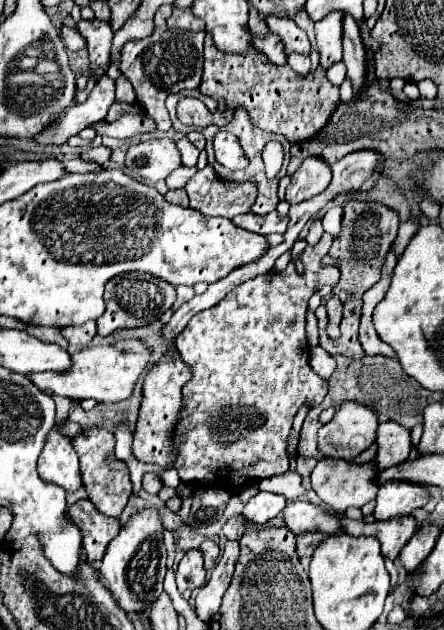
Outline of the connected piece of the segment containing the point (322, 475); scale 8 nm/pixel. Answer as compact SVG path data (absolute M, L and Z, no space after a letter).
M320 459L316 469L312 471L312 489L318 493L318 497L334 511L346 511L348 507L362 507L368 501L376 499L380 483L376 483L376 475L380 469L376 467L376 461L368 463L354 463L346 459Z

